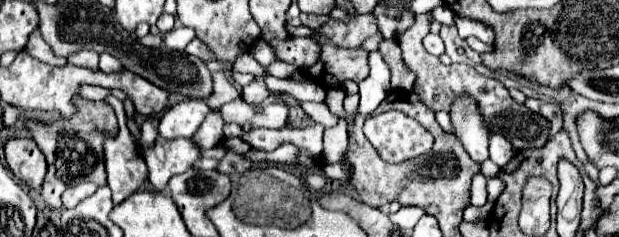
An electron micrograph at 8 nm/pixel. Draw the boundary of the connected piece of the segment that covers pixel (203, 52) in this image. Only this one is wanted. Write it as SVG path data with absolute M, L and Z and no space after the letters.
M195 38L187 48L187 54L193 54L193 56L197 56L197 58L201 58L203 62L211 62L211 60L215 60L215 54L209 50L209 46L205 44L205 42L201 42L199 38Z

